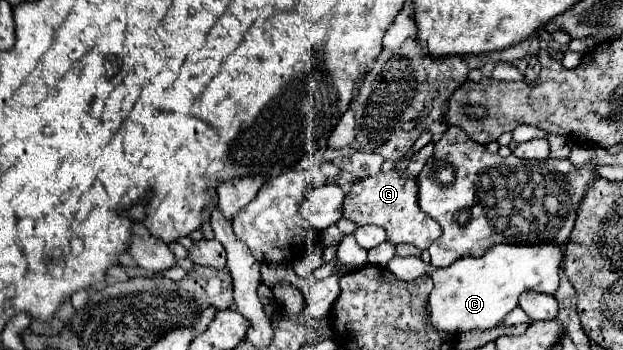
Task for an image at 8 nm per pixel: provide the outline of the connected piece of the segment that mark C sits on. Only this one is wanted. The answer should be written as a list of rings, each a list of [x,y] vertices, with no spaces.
[[[497,244],[481,258],[459,258],[447,268],[435,268],[415,256],[395,255],[385,269],[398,279],[410,282],[420,276],[433,274],[433,290],[427,300],[427,322],[445,334],[463,334],[471,330],[495,328],[503,318],[515,308],[521,292],[535,290],[543,294],[555,294],[559,288],[559,260],[561,246],[541,244],[541,246],[507,246]]]

